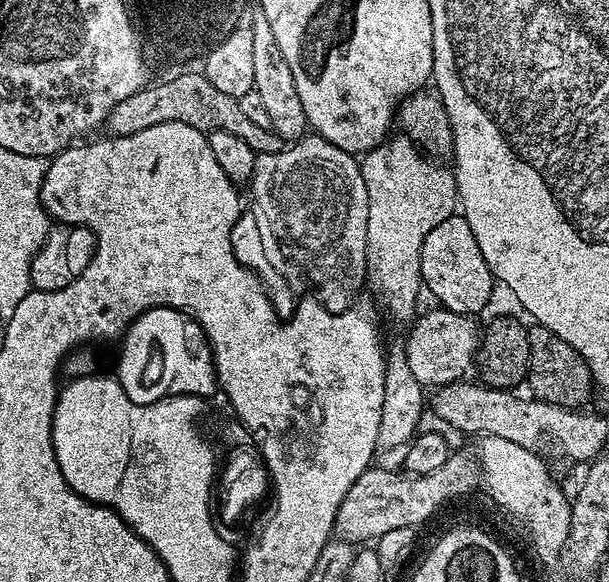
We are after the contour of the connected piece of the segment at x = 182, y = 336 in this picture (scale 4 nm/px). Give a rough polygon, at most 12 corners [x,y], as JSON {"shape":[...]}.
{"shape":[[152,307],[120,336],[115,377],[139,405],[218,394],[196,319]]}

